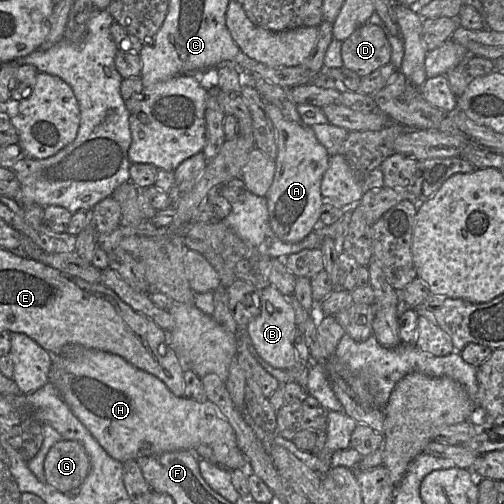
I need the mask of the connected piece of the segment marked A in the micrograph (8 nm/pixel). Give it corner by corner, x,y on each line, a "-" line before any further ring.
264,101
266,113
274,127
277,142
275,159
275,175
267,191
266,198
270,226
275,235
284,242
297,243
302,241
320,223
321,208
324,199
321,195
321,181
328,168
330,156
327,149
317,140
311,127
303,123
295,123
286,119
281,111
272,103

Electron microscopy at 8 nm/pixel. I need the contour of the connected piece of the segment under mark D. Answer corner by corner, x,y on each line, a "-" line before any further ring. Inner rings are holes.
365,23
342,42
343,66
365,77
390,63
391,45
383,29

